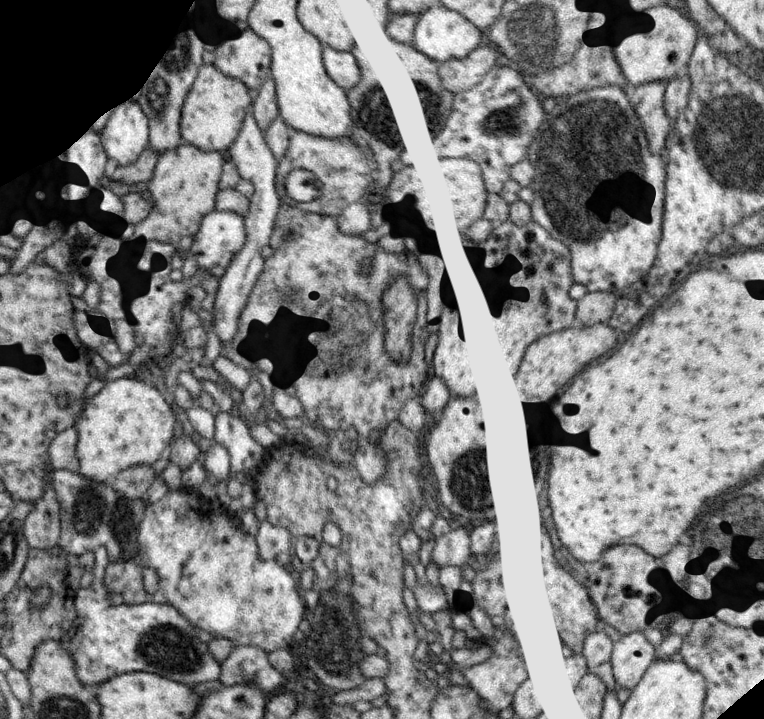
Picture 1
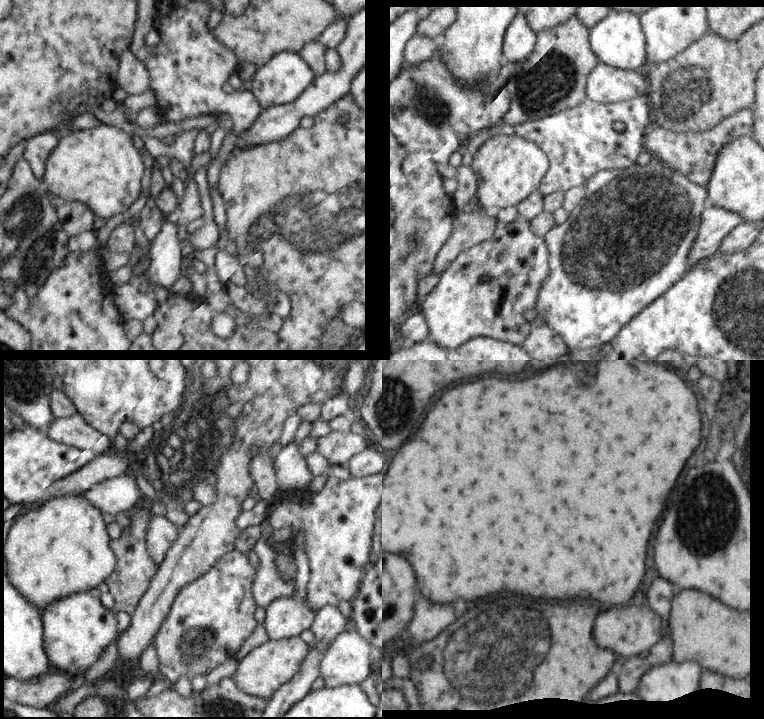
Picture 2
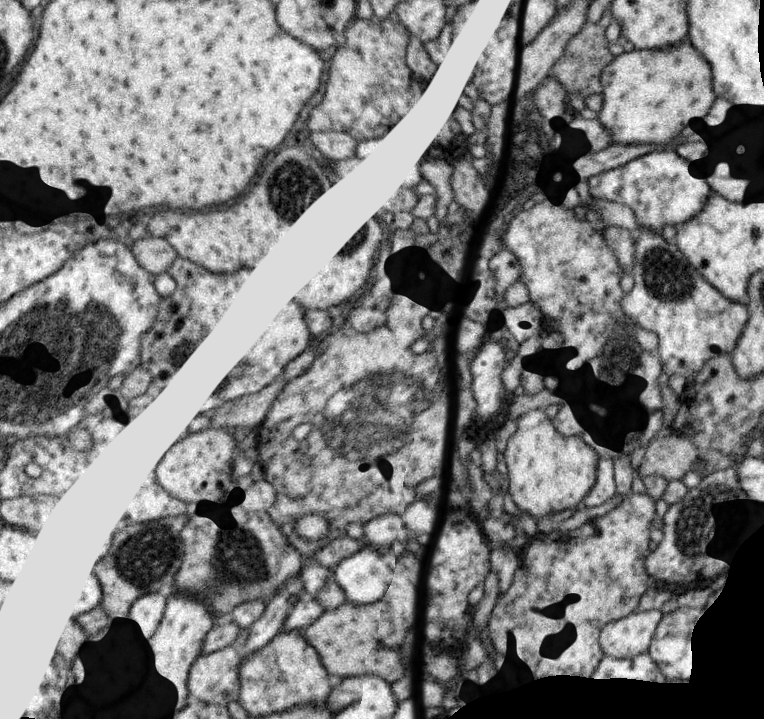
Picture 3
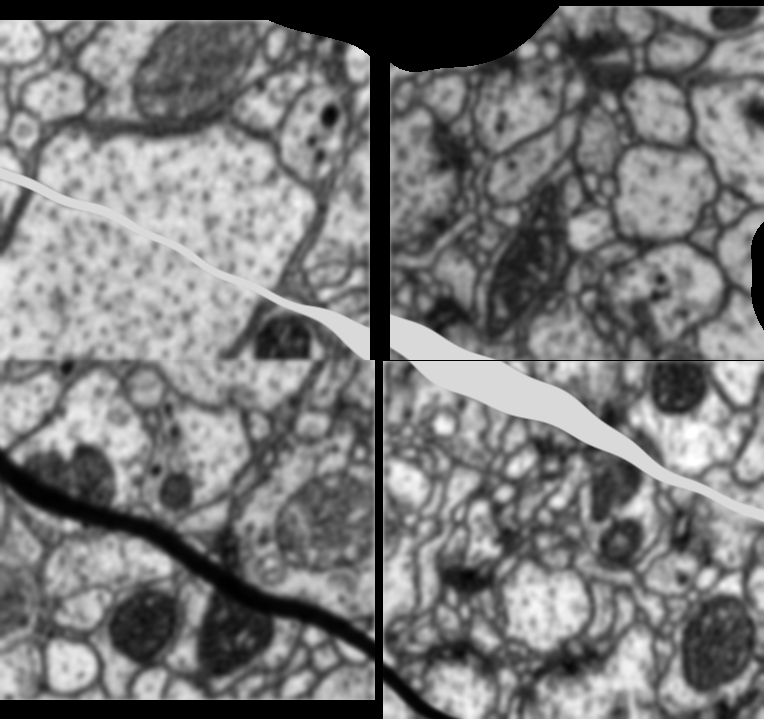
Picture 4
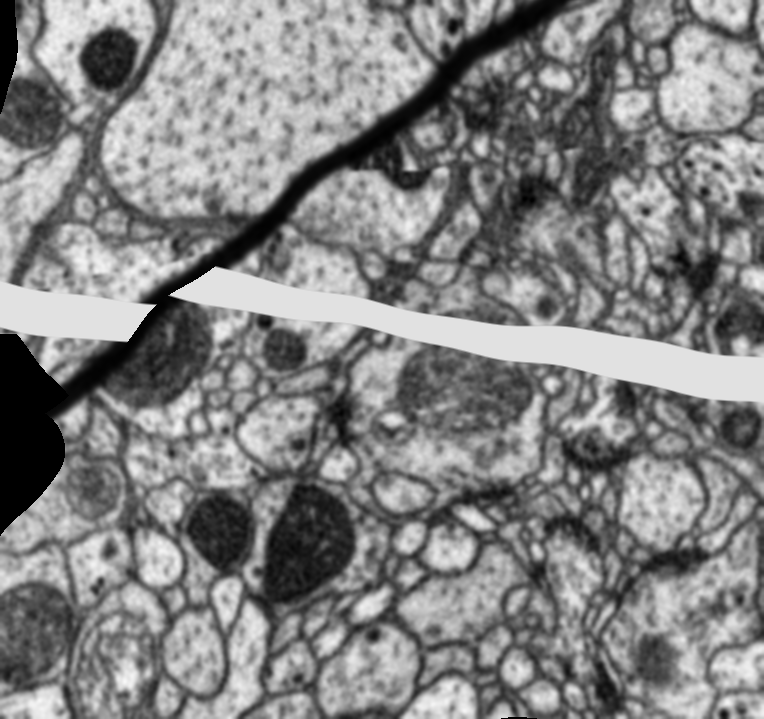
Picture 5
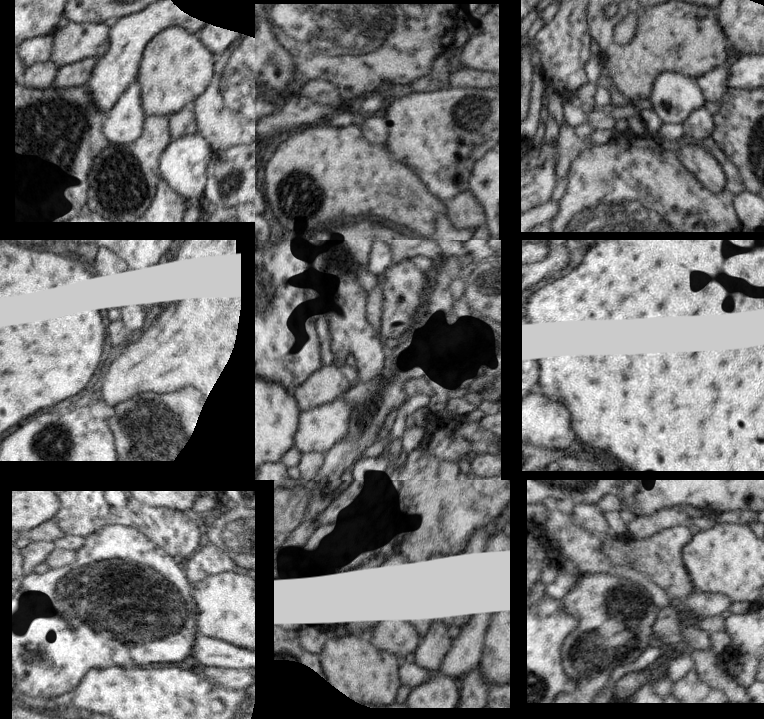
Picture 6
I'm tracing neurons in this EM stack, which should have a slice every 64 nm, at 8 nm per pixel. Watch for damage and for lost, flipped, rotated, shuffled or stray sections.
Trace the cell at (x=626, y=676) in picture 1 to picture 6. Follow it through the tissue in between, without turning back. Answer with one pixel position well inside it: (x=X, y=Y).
(x=431, y=703)

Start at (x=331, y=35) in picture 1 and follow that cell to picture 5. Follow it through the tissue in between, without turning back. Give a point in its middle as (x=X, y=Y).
(x=197, y=656)

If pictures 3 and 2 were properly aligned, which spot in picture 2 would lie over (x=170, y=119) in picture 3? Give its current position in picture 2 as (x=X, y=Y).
(x=509, y=465)

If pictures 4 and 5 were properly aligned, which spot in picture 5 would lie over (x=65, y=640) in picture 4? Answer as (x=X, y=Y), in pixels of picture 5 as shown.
(x=154, y=529)

